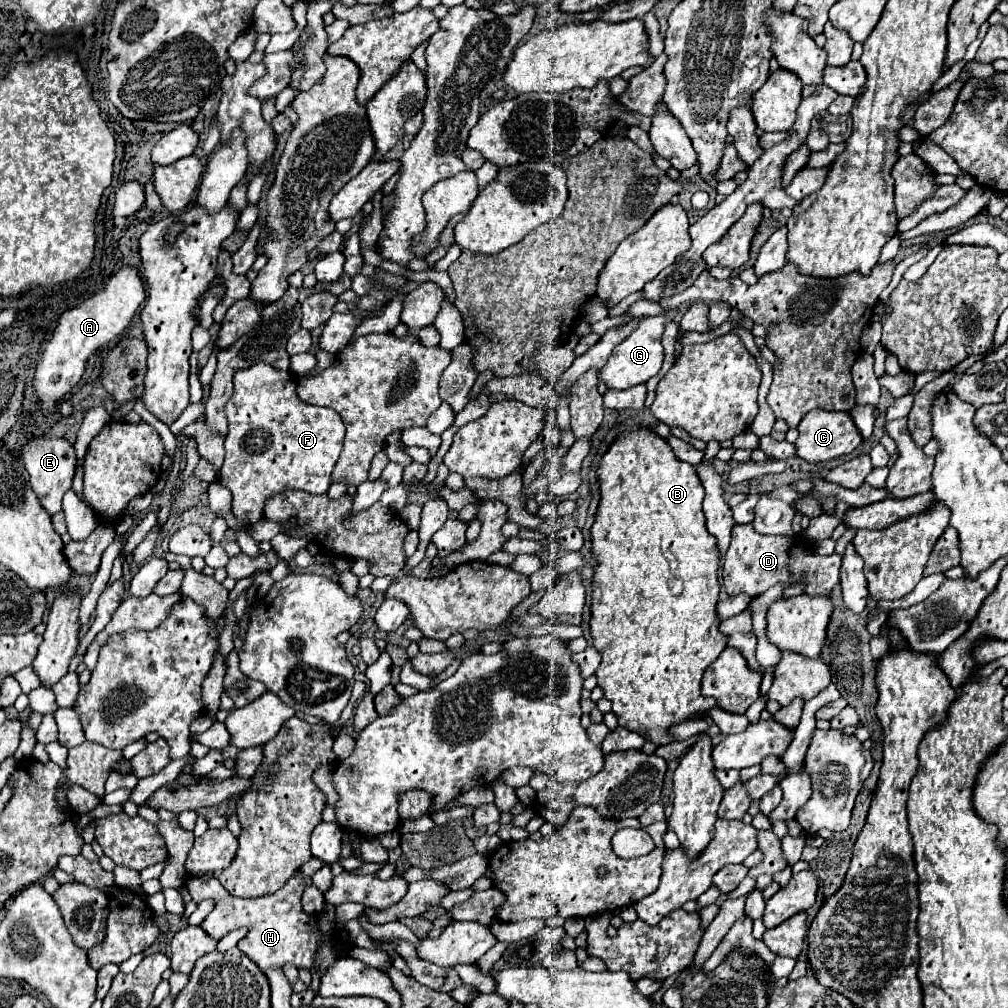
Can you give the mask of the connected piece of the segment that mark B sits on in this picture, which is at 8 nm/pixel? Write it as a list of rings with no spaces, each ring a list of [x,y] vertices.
[[[641,426],[631,432],[621,432],[597,468],[601,500],[591,526],[591,556],[597,562],[591,594],[591,636],[595,640],[593,646],[601,652],[603,660],[595,676],[605,692],[605,698],[613,704],[619,726],[657,744],[673,740],[667,732],[671,724],[703,714],[715,706],[713,698],[701,696],[701,676],[727,646],[725,638],[719,634],[721,620],[715,612],[719,598],[717,568],[719,550],[721,554],[727,552],[731,528],[735,524],[731,508],[725,502],[725,480],[711,464],[719,448],[719,442],[709,442],[703,452],[705,458],[695,472],[691,464],[675,458],[665,438],[657,436],[649,426]]]

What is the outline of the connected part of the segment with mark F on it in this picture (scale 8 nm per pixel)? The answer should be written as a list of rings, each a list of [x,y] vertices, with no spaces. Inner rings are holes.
[[[265,362],[253,364],[245,370],[237,370],[233,382],[235,392],[225,406],[229,420],[229,434],[225,438],[225,462],[219,470],[217,480],[233,494],[235,518],[245,526],[253,526],[255,522],[265,520],[265,502],[285,490],[303,490],[315,496],[325,494],[329,490],[329,476],[343,448],[345,424],[335,410],[305,404],[297,396],[297,378],[291,372],[277,370]]]

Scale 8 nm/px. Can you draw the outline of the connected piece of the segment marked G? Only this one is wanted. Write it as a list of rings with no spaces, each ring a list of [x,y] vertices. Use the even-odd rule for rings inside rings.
[[[649,316],[645,320],[641,320],[641,324],[637,326],[637,330],[633,330],[609,356],[605,368],[599,372],[599,378],[607,384],[607,388],[617,388],[617,390],[625,390],[637,384],[647,382],[651,376],[655,376],[661,370],[665,352],[661,346],[661,334],[663,334],[663,324],[665,324],[667,316]]]

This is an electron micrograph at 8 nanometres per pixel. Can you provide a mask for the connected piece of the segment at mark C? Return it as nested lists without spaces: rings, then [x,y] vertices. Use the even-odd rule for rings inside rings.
[[[811,410],[797,426],[797,430],[799,430],[799,438],[795,442],[797,456],[807,462],[821,462],[821,460],[831,460],[831,458],[849,454],[863,442],[863,436],[859,434],[855,422],[851,420],[851,414],[841,414],[841,412]]]

